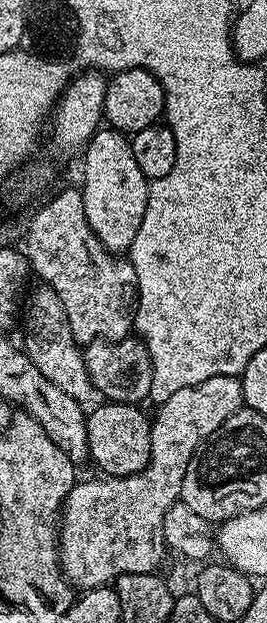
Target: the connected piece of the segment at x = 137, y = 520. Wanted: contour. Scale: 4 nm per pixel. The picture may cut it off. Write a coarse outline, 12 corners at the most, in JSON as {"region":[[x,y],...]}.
{"region":[[233,374],[158,403],[140,474],[79,480],[60,567],[156,573],[189,460],[243,405]]}

